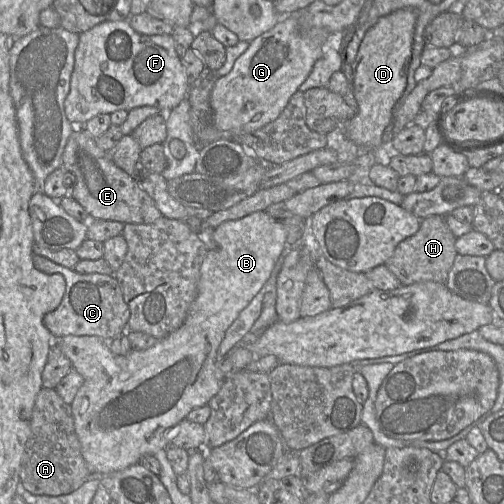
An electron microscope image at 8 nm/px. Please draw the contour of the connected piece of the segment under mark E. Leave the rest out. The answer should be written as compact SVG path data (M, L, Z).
M75 126L62 156L62 167L75 176L71 196L95 219L150 224L163 216L155 201L140 187L138 179L117 167L109 153L101 150L83 128Z

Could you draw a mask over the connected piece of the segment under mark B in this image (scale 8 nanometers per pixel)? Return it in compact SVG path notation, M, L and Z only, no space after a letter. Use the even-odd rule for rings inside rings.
M266 211L225 221L213 229L212 236L217 248L208 250L201 264L197 296L185 322L167 337L158 339L154 346L145 350L132 349L126 355L116 355L107 347L104 339L98 336L67 335L55 338L55 344L84 379L71 408L81 452L93 475L104 476L126 469L139 463L143 456L166 449L170 445L168 436L187 418L189 412L208 405L227 376L217 367L217 354L228 328L260 292L279 257L288 247L284 225Z

